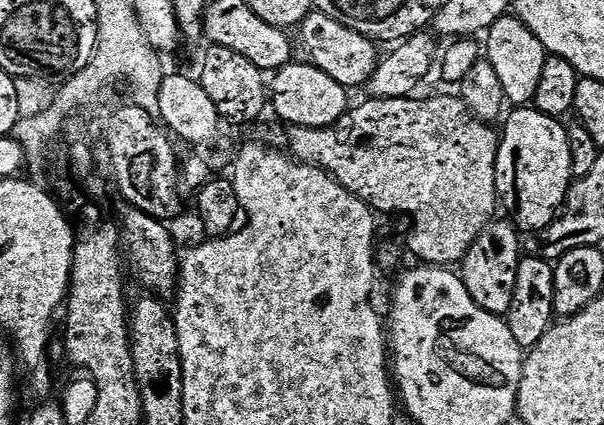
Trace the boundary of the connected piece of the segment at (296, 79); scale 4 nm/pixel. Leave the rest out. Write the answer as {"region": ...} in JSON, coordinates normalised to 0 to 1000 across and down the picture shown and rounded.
{"region":[[[490,141],[455,167],[452,184],[457,186],[449,186],[447,193],[449,256],[457,256],[459,273],[477,296],[507,301],[550,296],[579,256],[578,214],[518,151],[505,153]]]}

